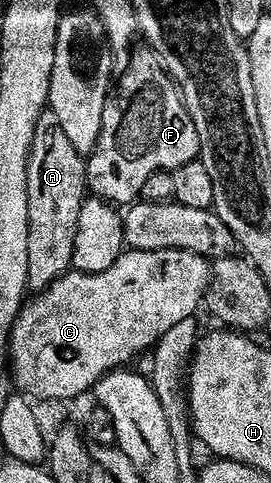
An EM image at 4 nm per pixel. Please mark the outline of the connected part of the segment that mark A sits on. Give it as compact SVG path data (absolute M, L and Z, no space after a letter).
M41 113L27 170L29 185L29 273L27 286L32 292L46 291L62 275L72 270L73 245L77 245L77 221L81 221L83 202L89 197L87 164L73 149L57 113Z

